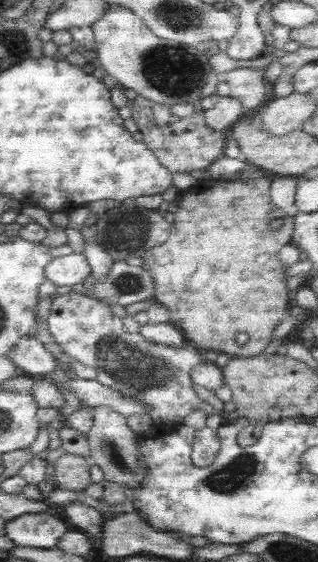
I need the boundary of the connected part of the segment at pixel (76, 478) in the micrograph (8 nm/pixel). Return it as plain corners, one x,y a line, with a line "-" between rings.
65,454
54,467
56,489
84,493
93,485
90,461
78,455

